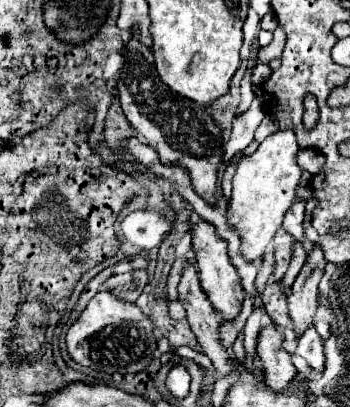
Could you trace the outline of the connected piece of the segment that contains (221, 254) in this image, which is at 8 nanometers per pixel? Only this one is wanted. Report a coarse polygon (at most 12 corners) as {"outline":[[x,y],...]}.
{"outline":[[210,222],[192,224],[200,282],[224,322],[244,290],[226,242]]}

